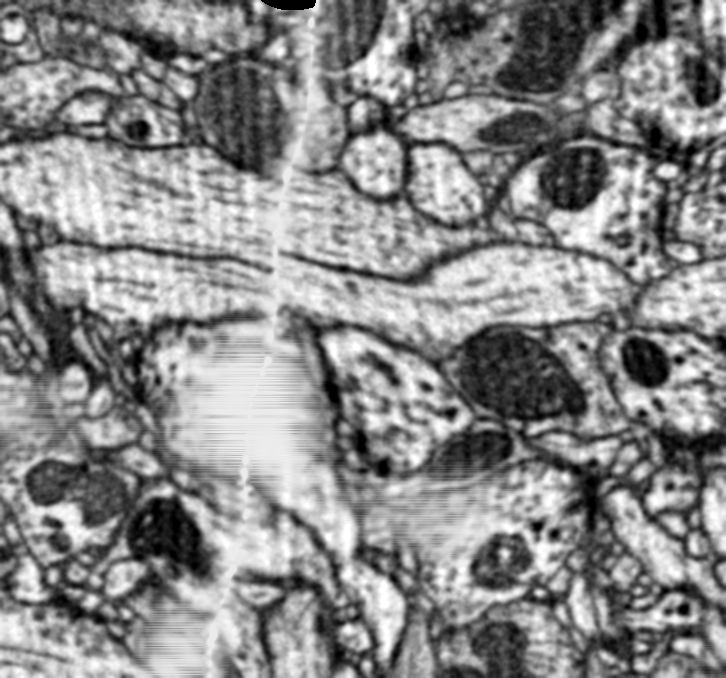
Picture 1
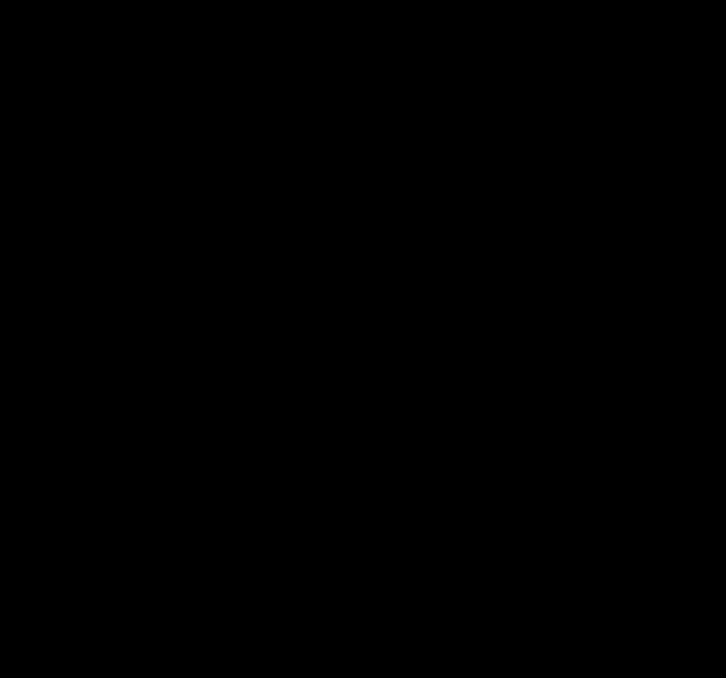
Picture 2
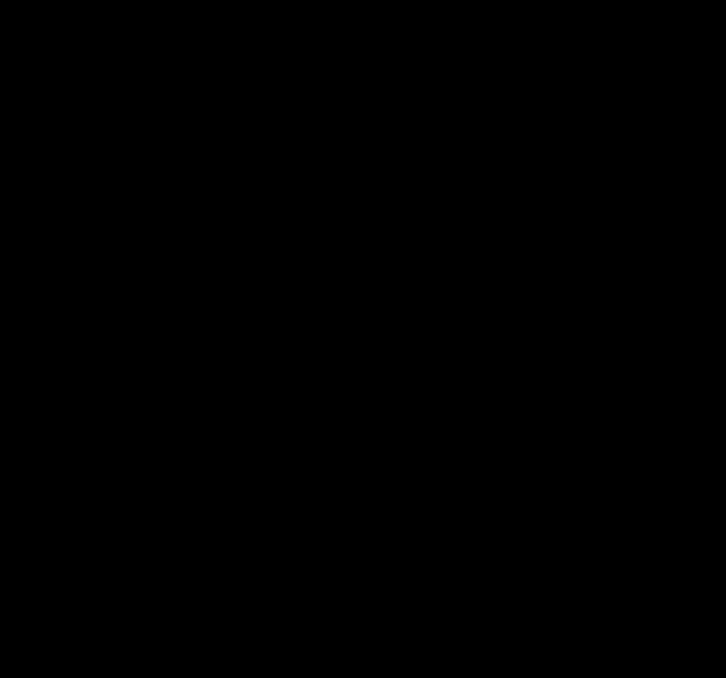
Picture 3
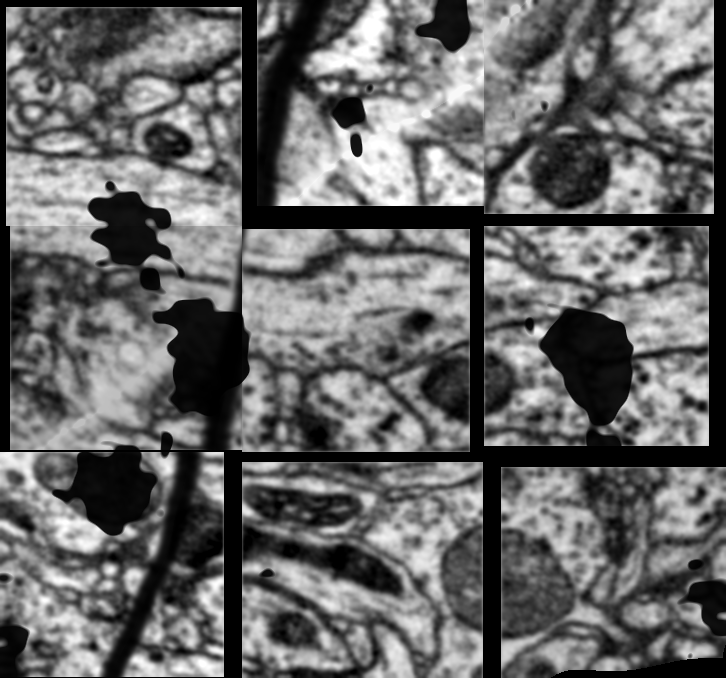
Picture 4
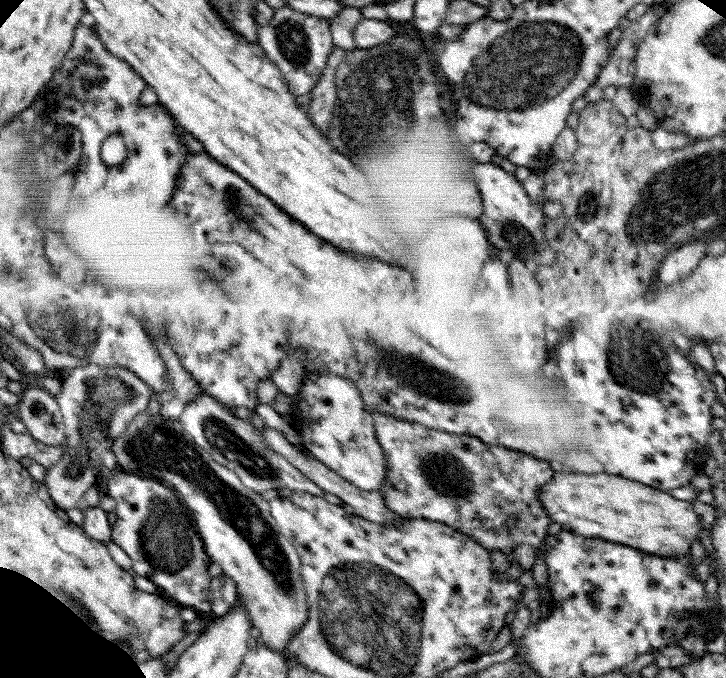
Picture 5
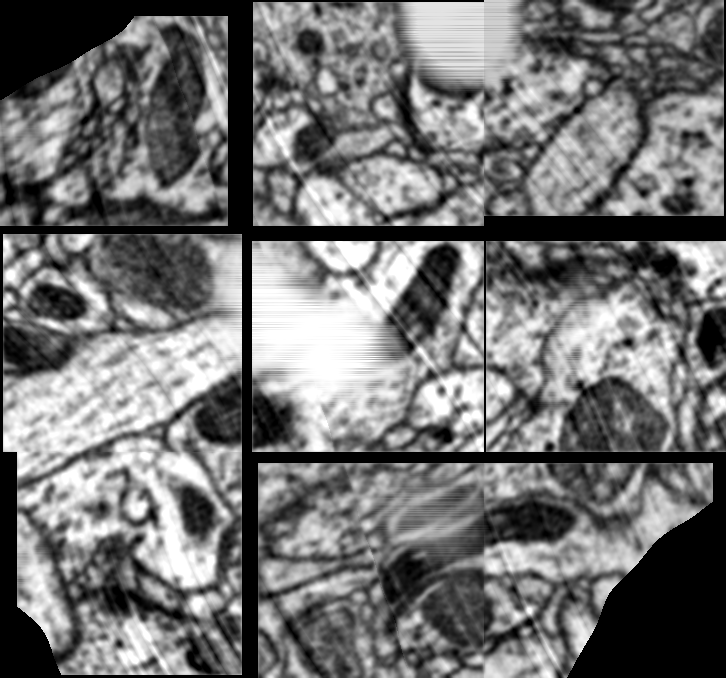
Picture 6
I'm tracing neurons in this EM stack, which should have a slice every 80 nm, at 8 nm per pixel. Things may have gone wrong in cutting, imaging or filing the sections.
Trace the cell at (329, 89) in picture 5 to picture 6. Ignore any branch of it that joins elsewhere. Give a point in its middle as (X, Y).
(142, 314)

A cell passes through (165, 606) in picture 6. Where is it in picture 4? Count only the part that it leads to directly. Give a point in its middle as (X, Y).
(68, 385)

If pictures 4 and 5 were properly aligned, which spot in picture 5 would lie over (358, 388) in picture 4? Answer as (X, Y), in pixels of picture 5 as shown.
(355, 401)

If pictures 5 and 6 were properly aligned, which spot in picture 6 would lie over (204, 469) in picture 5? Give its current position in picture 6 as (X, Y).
(437, 543)

